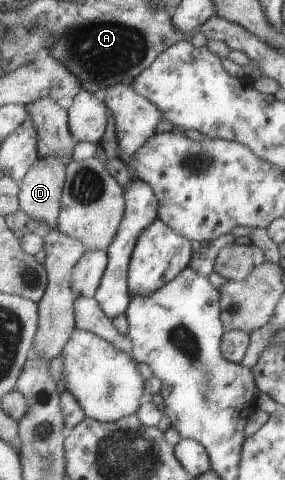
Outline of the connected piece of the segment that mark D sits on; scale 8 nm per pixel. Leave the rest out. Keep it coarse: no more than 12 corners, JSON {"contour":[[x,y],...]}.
{"contour":[[40,159],[20,182],[21,210],[56,229],[67,166]]}

